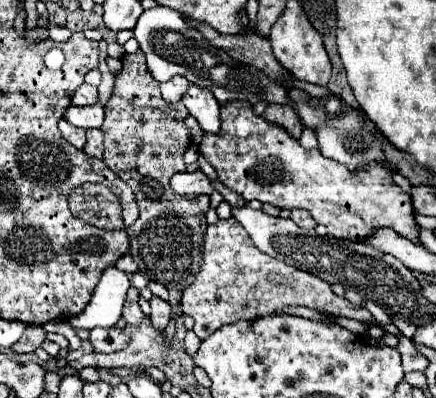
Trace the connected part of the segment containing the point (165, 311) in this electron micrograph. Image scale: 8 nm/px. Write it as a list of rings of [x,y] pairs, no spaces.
[[[153,297],[151,299],[151,323],[157,331],[163,331],[169,323],[169,317],[171,317],[171,305],[159,297]]]

